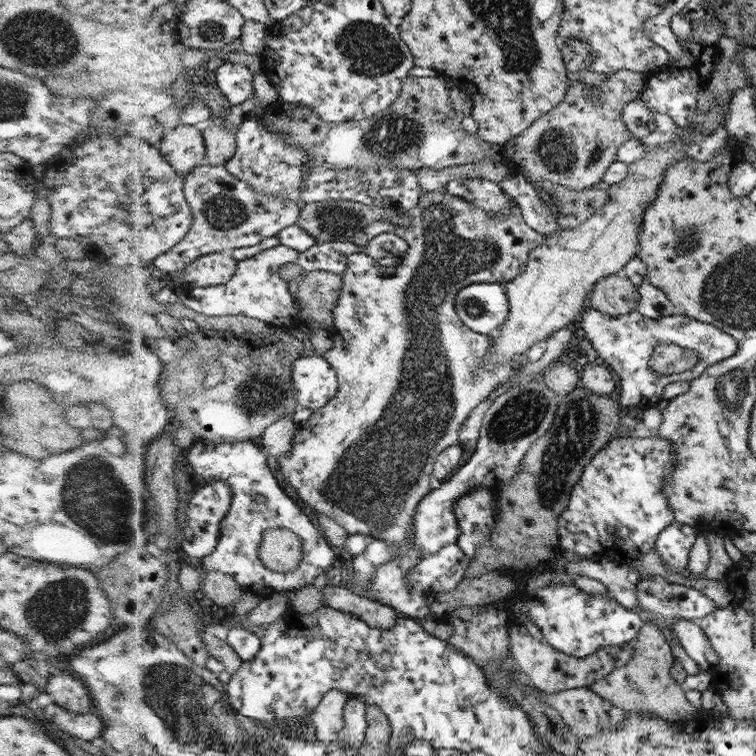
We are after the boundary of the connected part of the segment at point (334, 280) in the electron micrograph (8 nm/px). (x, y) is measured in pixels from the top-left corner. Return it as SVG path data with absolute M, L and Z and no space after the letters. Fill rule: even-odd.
M312 271L304 273L297 293L300 320L311 329L326 329L333 332L335 316L332 313L344 289L345 273Z

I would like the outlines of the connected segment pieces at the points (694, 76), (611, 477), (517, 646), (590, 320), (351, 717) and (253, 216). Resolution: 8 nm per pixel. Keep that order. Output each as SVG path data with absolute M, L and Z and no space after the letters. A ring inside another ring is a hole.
M705 13L706 23L704 25L699 23L696 27L692 26L692 37L687 41L680 41L682 57L676 61L669 60L663 67L658 67L651 72L645 72L643 89L638 96L650 111L668 115L676 123L676 126L681 128L689 126L693 122L697 112L697 96L710 78L712 66L703 64L700 56L704 54L706 48L712 47L716 58L721 52L718 42L724 37L727 29L726 23L716 19L712 13Z
M653 433L647 438L616 437L608 441L583 470L582 478L572 490L567 509L559 517L559 548L584 557L584 560L606 560L626 565L655 549L658 536L675 522L662 479L677 462L671 442Z
M524 625L518 626L509 634L512 658L516 660L519 670L531 680L535 688L546 694L554 694L563 690L588 687L593 682L604 678L613 668L623 667L633 655L635 646L628 643L622 646L600 647L594 654L578 658L570 656L564 651L560 652L544 640L534 638L528 633Z
M590 307L590 310L583 312L581 328L585 332L584 339L589 343L594 358L598 362L605 361L618 376L618 384L620 384L618 403L621 407L636 406L640 409L654 407L664 399L663 392L668 384L676 381L691 381L712 365L734 356L738 350L738 341L727 332L721 331L713 324L678 313L652 319L634 310L630 314L613 317ZM672 342L690 349L696 363L690 370L678 374L662 375L653 371L650 362L655 346Z
M352 697L347 702L345 708L345 724L343 743L355 749L361 749L364 746L369 720L367 719L366 701L362 697ZM346 734L346 736L344 736Z
M204 164L199 166L198 169L186 175L185 190L187 191L187 199L191 202L195 214L195 224L189 235L176 246L175 250L163 254L153 262L155 268L172 274L177 271L181 272L189 264L208 254L228 252L229 249L258 246L269 238L279 236L285 228L299 222L303 211L303 205L300 205L300 202L287 200L283 196L273 196L273 194L267 194L267 192L258 192L249 182L234 176L227 165Z

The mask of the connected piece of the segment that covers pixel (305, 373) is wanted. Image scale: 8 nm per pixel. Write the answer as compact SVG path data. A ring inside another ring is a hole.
M322 355L302 357L296 360L293 383L300 407L318 412L339 393L339 376L332 364Z

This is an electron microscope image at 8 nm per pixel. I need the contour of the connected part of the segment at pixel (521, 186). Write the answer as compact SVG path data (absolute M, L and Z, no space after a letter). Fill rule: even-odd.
M510 174L501 180L500 185L509 198L517 202L528 226L545 236L557 232L556 218L552 217L530 180L522 174Z

